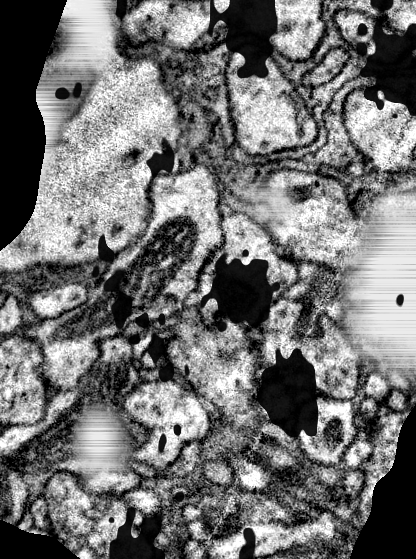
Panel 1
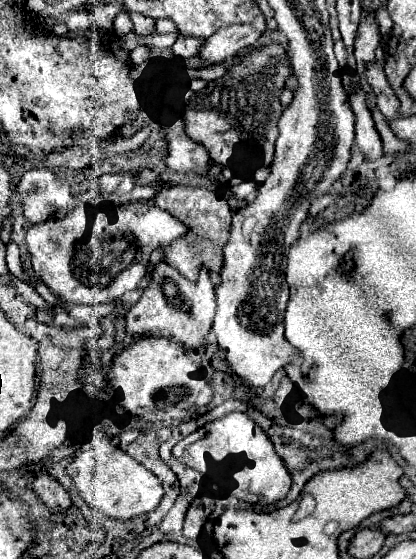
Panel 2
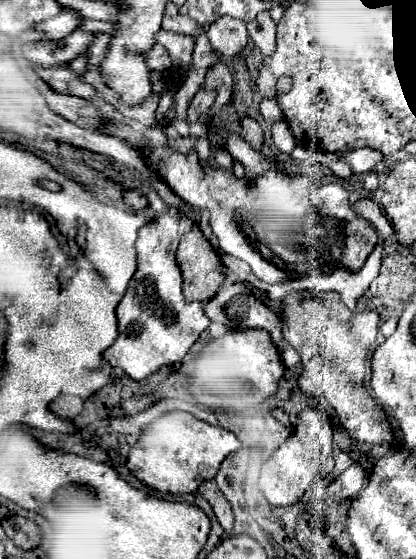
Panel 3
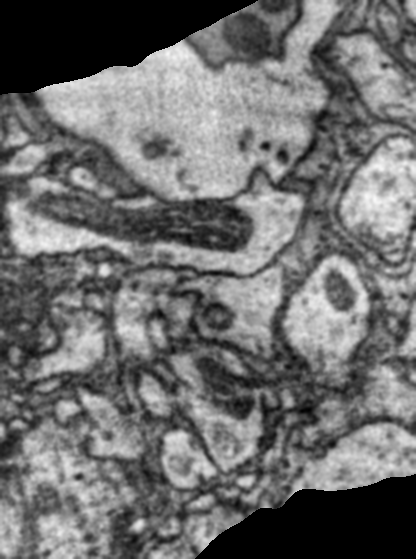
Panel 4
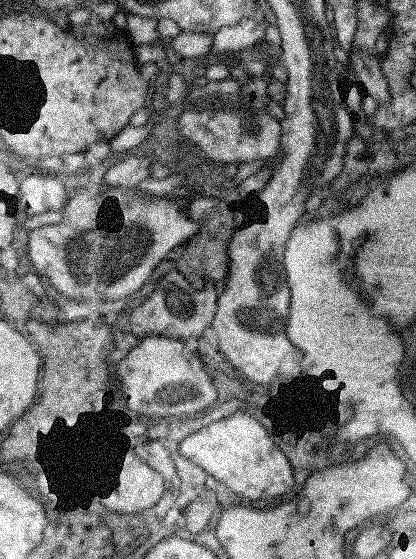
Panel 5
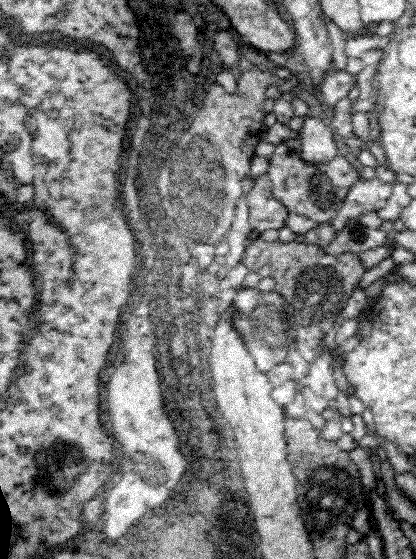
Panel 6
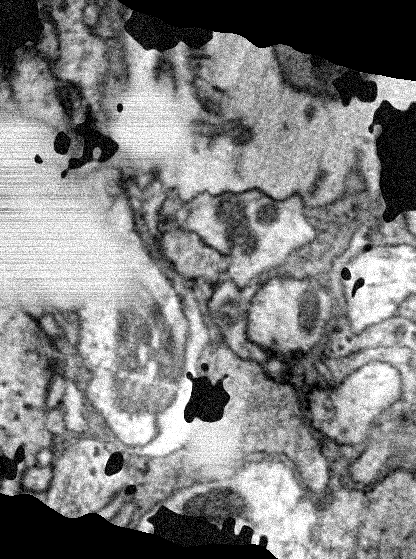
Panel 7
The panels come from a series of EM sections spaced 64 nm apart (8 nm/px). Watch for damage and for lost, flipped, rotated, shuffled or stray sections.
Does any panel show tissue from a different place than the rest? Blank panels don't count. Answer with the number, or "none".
6

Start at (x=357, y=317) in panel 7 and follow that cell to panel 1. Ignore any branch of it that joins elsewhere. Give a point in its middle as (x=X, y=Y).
(x=270, y=114)

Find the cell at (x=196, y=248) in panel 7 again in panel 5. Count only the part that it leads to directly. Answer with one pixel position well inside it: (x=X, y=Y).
(x=206, y=257)

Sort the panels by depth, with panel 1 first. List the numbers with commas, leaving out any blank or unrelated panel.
1, 4, 2, 5, 3, 7

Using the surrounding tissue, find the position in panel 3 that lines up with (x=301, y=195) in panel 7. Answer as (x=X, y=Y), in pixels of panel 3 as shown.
(x=99, y=359)

